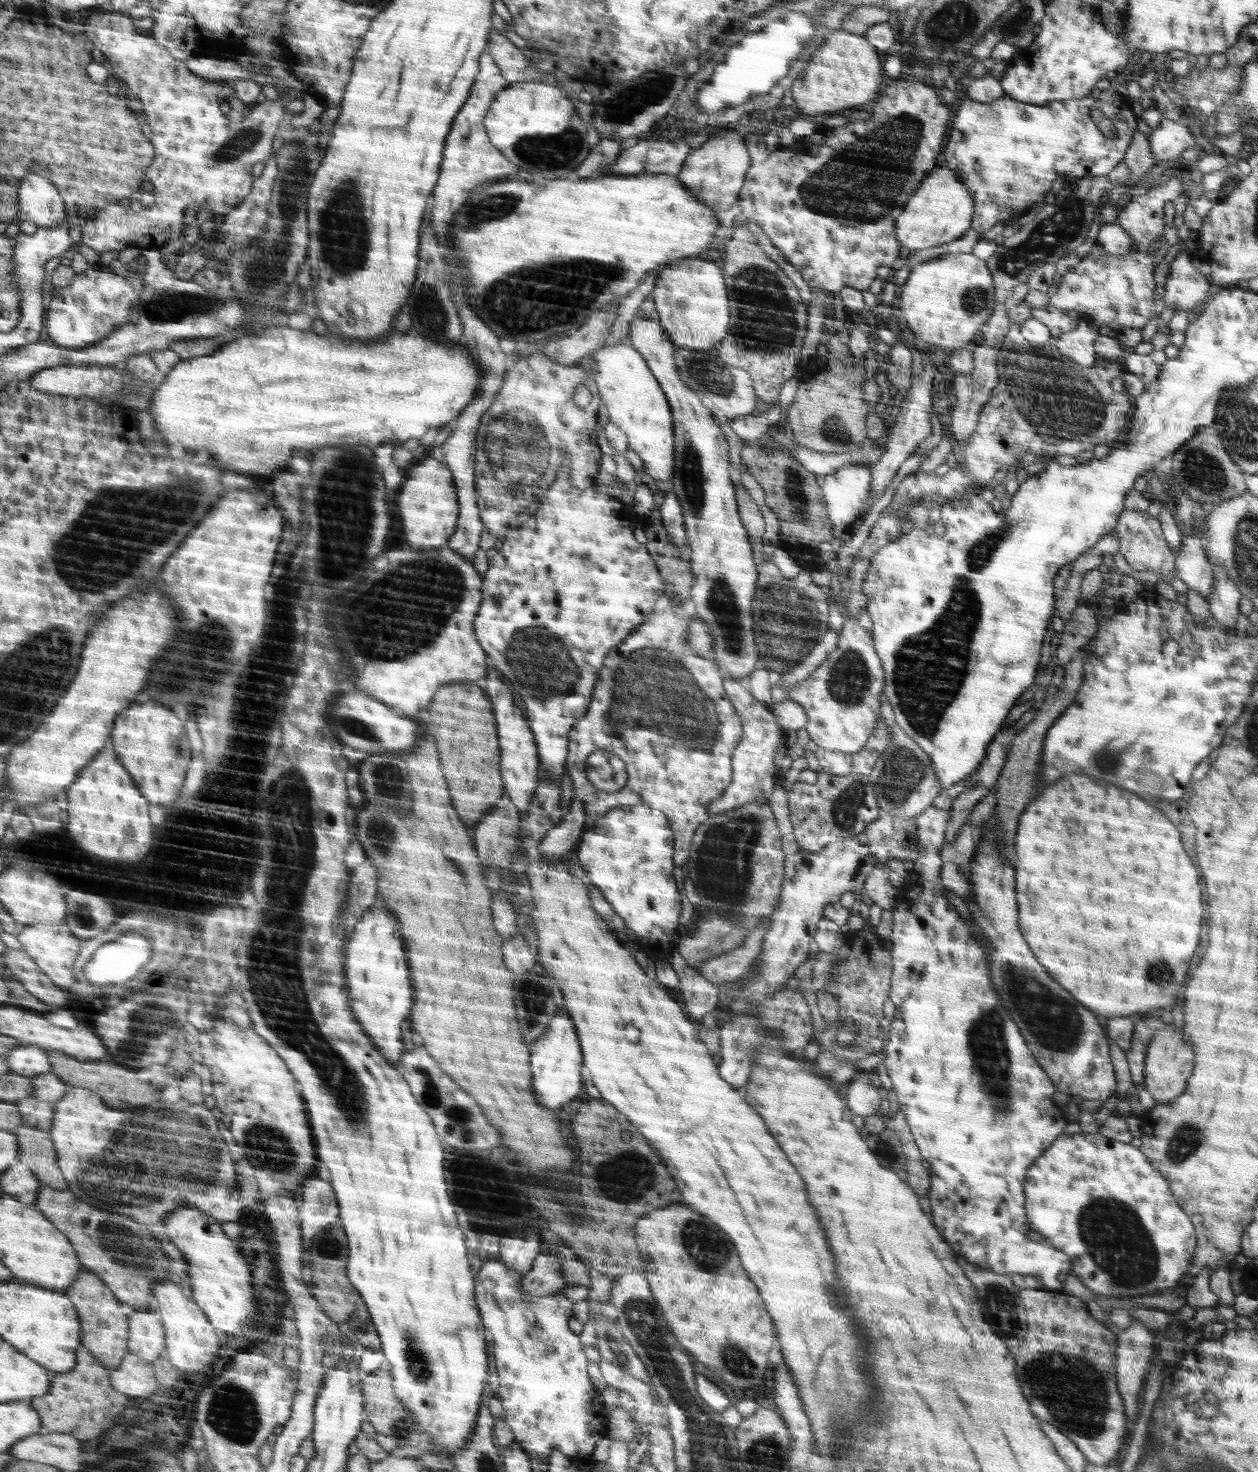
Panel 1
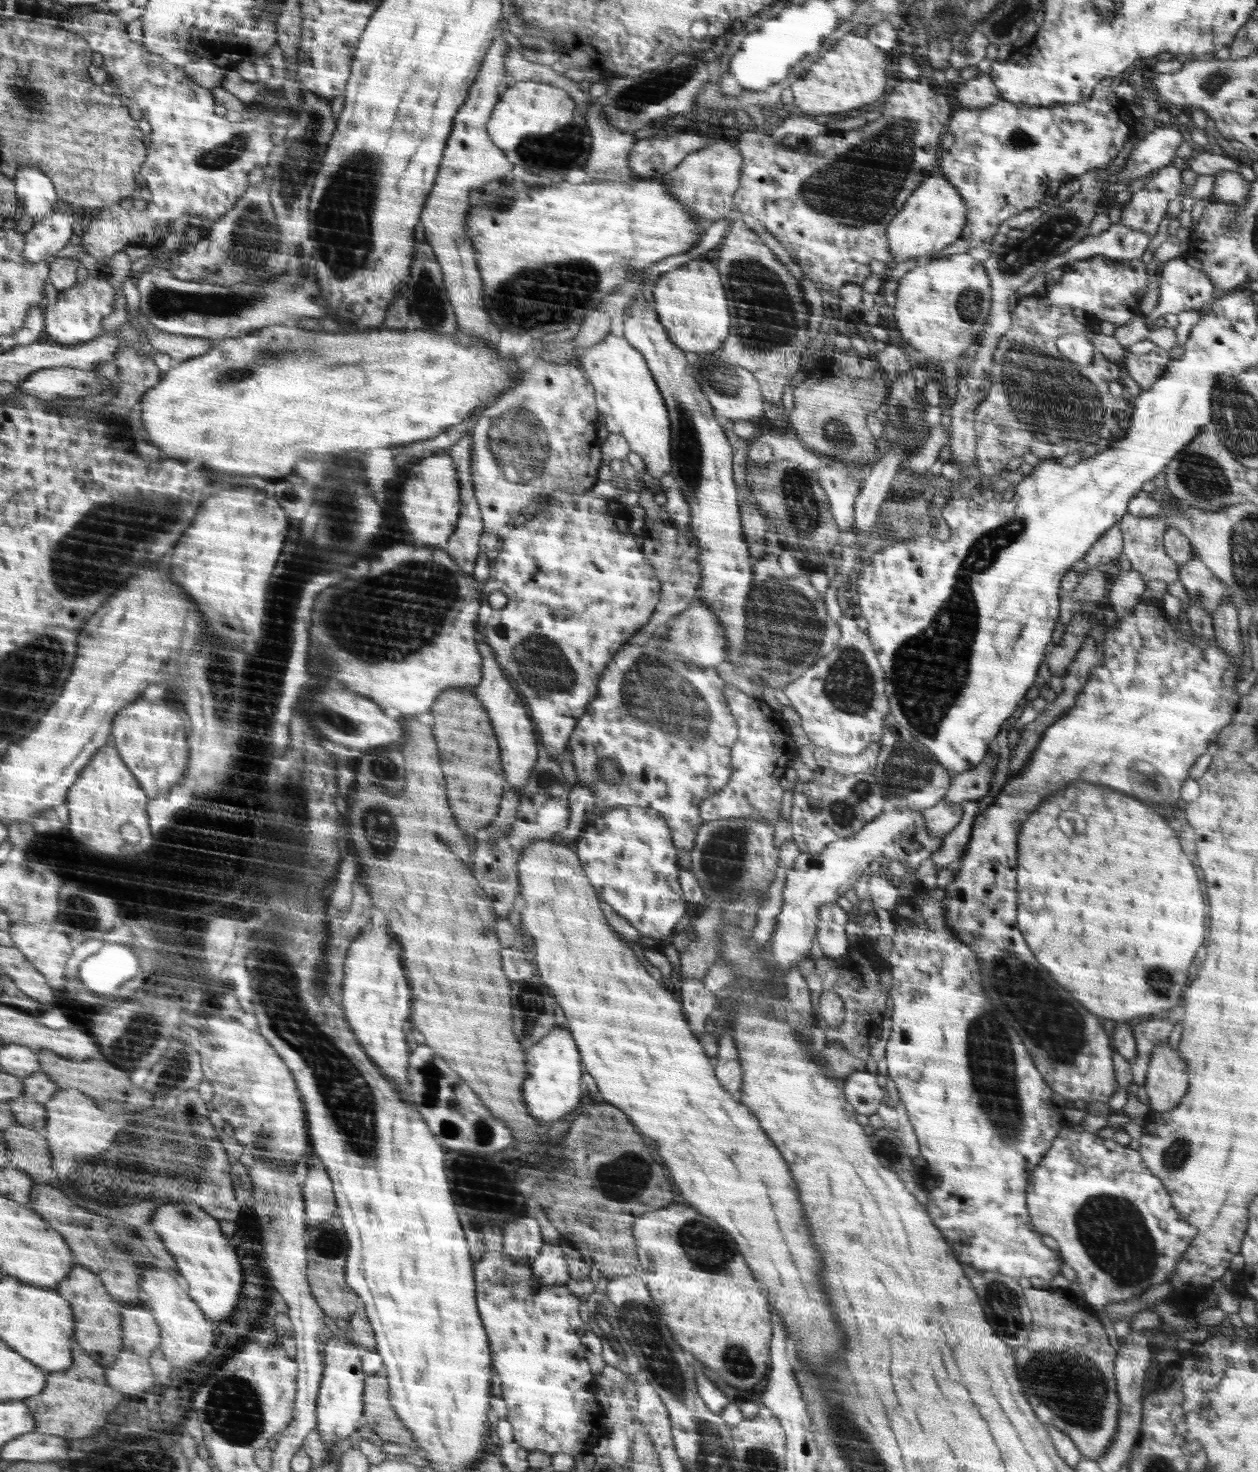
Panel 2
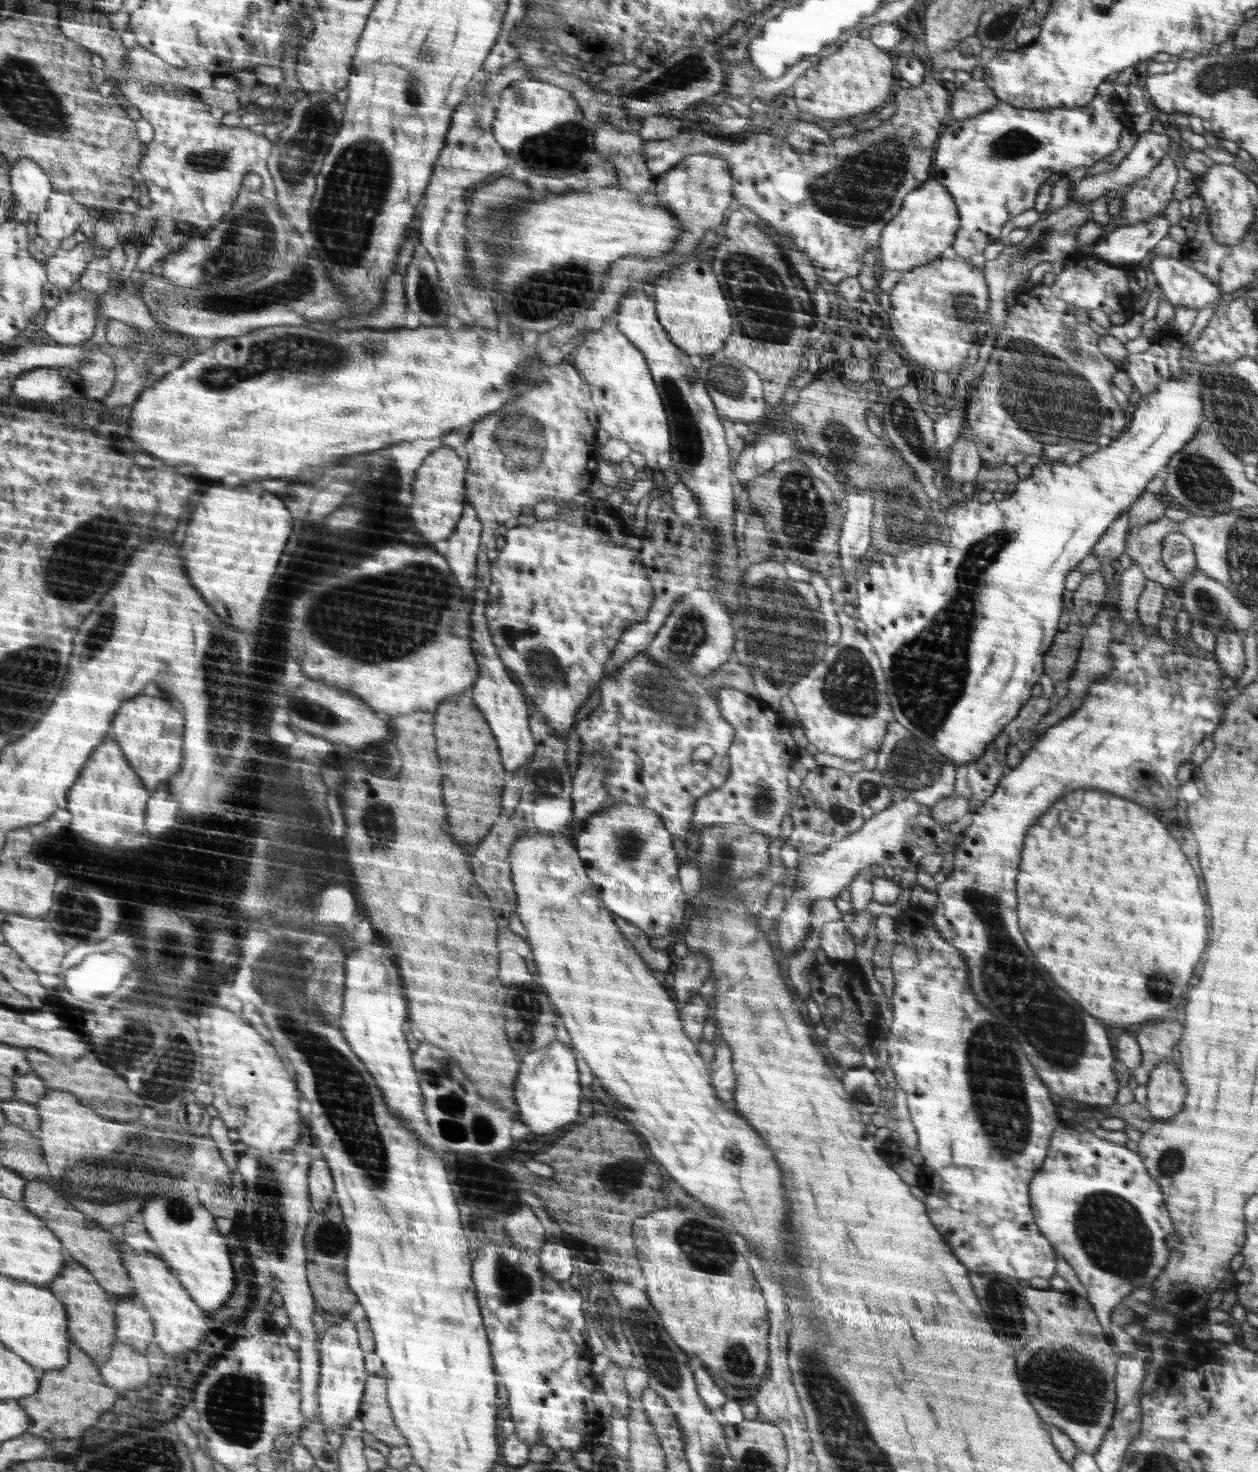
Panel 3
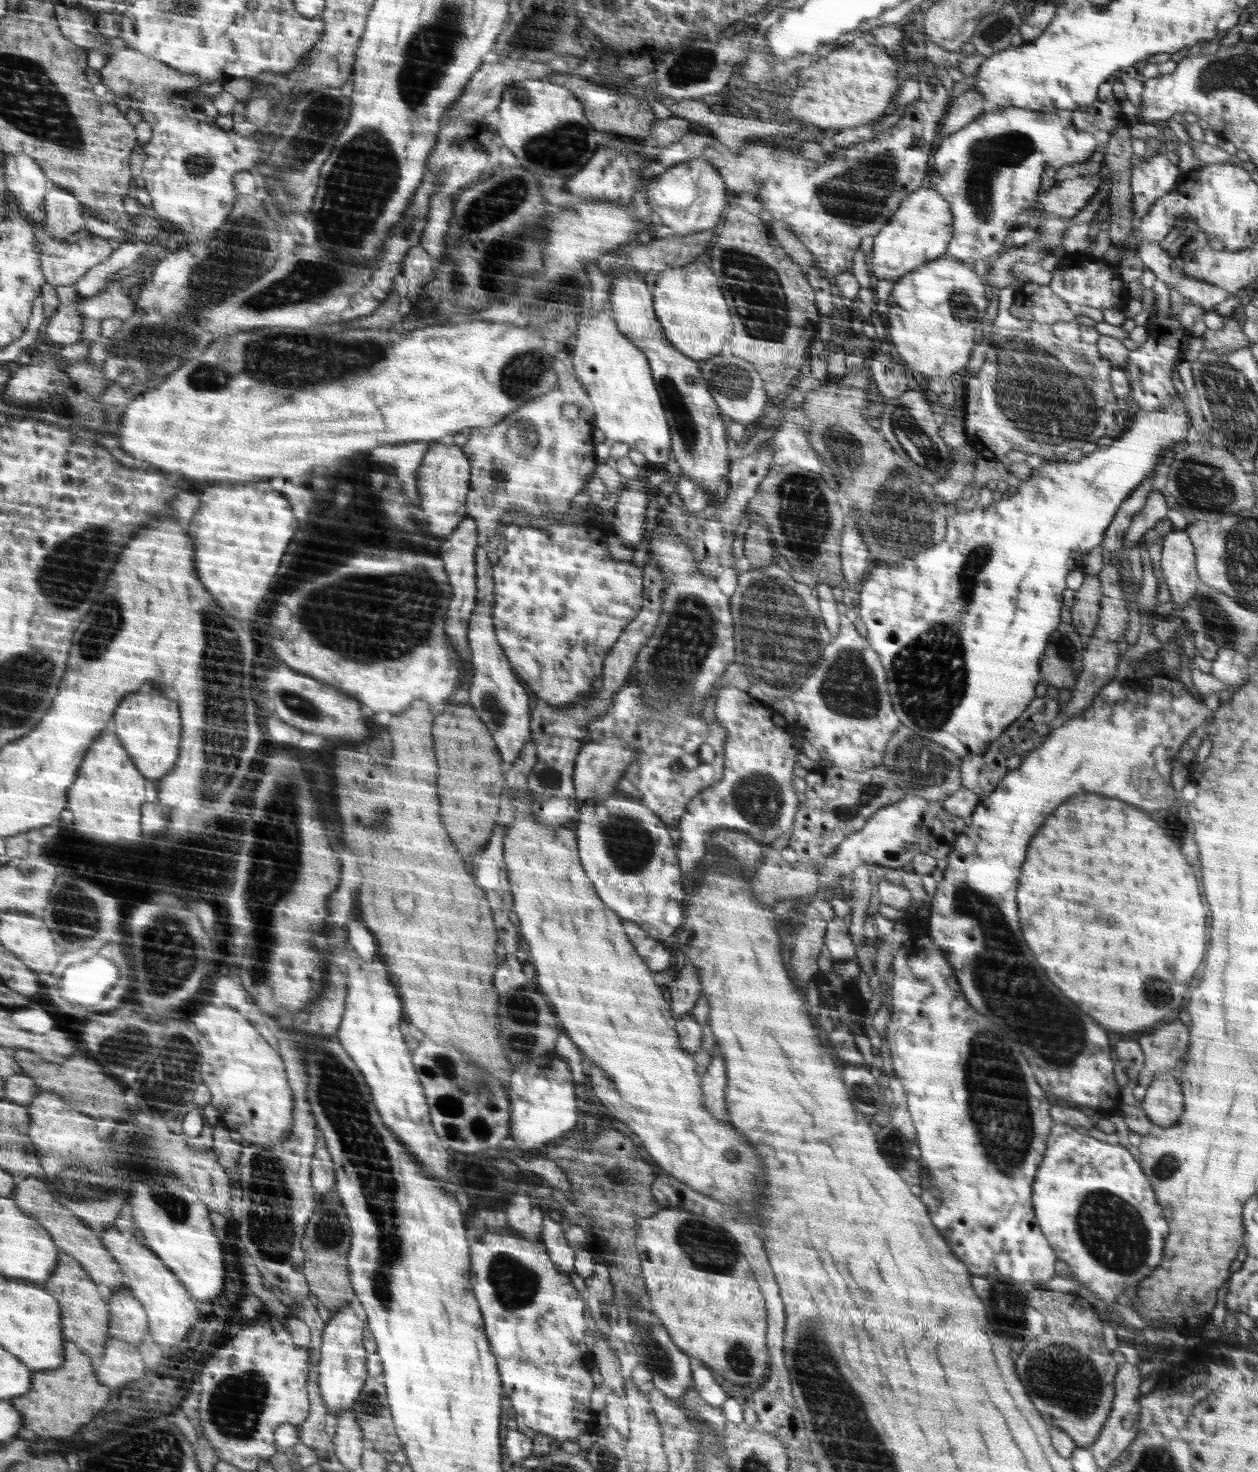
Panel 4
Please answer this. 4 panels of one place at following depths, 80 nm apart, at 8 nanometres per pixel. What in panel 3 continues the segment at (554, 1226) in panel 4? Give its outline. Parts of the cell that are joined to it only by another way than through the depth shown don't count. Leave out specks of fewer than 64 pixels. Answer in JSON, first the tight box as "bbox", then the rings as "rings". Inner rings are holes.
{"bbox":[538,1237,574,1281],"rings":[[[550,1237],[548,1245],[540,1250],[538,1258],[541,1260],[541,1269],[549,1277],[558,1278],[559,1281],[568,1281],[570,1276],[574,1276],[570,1250],[558,1238]]]}

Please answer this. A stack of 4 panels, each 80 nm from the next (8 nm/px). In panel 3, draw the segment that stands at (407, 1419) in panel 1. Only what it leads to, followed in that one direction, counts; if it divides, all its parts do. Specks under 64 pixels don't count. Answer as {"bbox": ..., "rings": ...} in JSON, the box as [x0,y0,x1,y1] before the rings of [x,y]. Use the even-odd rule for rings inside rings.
{"bbox":[360,1373,406,1446],"rings":[[[383,1373],[372,1375],[367,1380],[367,1389],[363,1392],[363,1400],[360,1405],[360,1430],[365,1430],[368,1434],[372,1434],[374,1438],[384,1442],[388,1446],[402,1446],[406,1444],[406,1440],[398,1427],[395,1425],[394,1415],[391,1413],[390,1403],[387,1401],[387,1381]]]}

